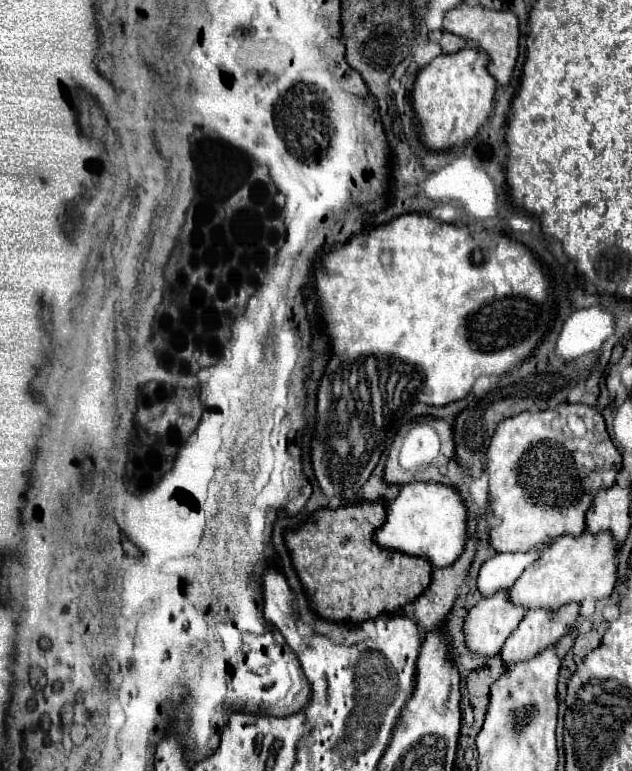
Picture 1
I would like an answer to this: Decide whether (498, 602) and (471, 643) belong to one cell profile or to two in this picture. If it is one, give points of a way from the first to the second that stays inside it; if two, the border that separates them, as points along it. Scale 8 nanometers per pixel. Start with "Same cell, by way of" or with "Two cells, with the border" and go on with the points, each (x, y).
Same cell, by way of (480, 620)

